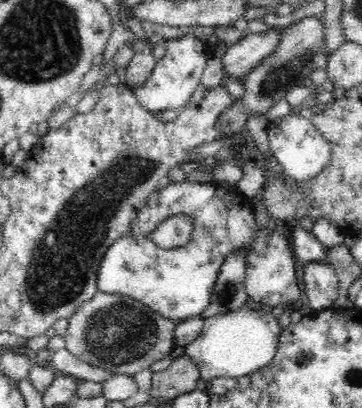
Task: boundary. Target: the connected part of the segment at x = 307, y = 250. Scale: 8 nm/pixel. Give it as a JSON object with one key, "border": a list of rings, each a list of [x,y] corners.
{"border":[[[289,224],[291,227],[289,237],[291,237],[293,245],[293,256],[295,259],[299,259],[301,267],[297,269],[297,281],[301,285],[303,281],[303,263],[311,263],[311,261],[319,261],[320,263],[326,263],[325,253],[327,253],[327,248],[312,235],[311,232],[301,229],[296,224]]]}

